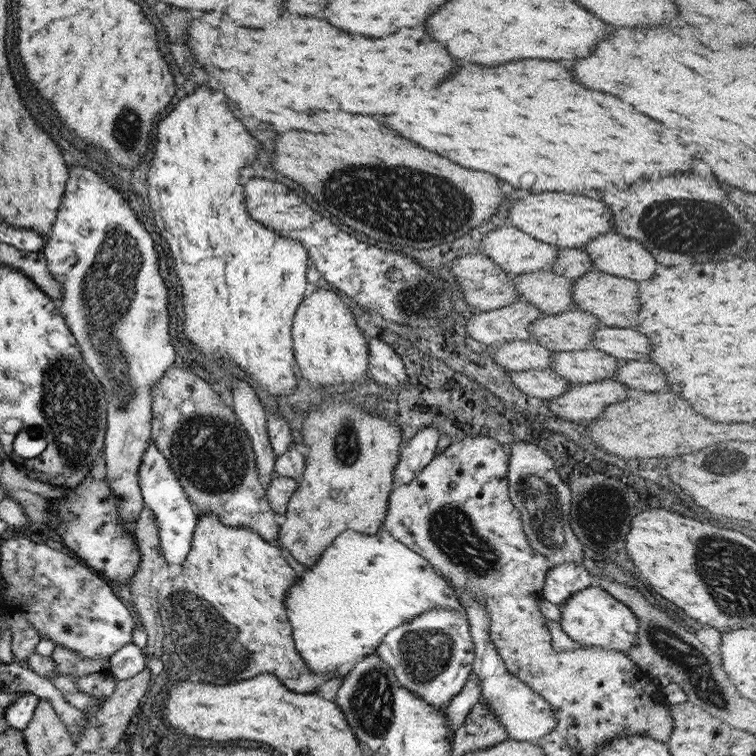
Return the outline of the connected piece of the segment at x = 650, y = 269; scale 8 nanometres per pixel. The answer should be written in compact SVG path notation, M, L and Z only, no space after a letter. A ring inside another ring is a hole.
M615 232L598 234L583 250L589 255L594 270L617 278L649 280L657 265L651 253L640 242Z

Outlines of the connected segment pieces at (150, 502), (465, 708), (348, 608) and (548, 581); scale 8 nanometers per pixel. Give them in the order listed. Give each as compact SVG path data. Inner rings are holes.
M152 438L148 440L148 445L143 451L137 478L142 503L150 513L154 514L154 521L158 526L158 549L168 566L170 564L180 565L189 552L198 513L192 502L189 502L181 486L179 486L177 477L165 457L157 450Z
M470 674L461 690L449 701L446 707L446 723L452 736L454 730L464 721L470 708L480 700L481 685L479 680Z
M351 530L339 533L333 542L330 542L318 556L318 559L308 567L304 566L301 576L297 577L286 590L284 594L285 615L289 621L295 650L304 662L305 667L309 667L315 675L323 675L323 673L331 673L331 671L340 670L346 674L354 664L367 655L373 655L376 652L377 645L382 642L383 636L395 628L396 626L409 623L419 614L425 614L429 610L455 610L457 614L461 614L467 620L467 613L463 609L463 605L456 599L455 591L448 582L432 568L432 566L420 554L413 552L407 548L402 542L393 538L387 532L377 532L372 535L366 535Z
M571 561L560 562L556 567L547 569L542 586L542 598L557 606L563 603L578 590L591 584L591 577L582 563Z

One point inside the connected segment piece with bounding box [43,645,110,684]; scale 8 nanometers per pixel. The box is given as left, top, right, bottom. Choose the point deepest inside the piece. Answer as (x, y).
(65, 661)

